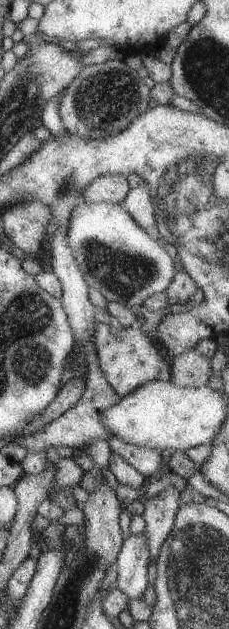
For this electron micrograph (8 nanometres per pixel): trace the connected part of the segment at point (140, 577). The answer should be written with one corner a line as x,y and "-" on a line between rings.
146,532
134,535
130,533
123,541
120,553
116,560
118,576
115,581
115,587
121,589
129,599
142,600
144,591
148,587
148,566
151,559

